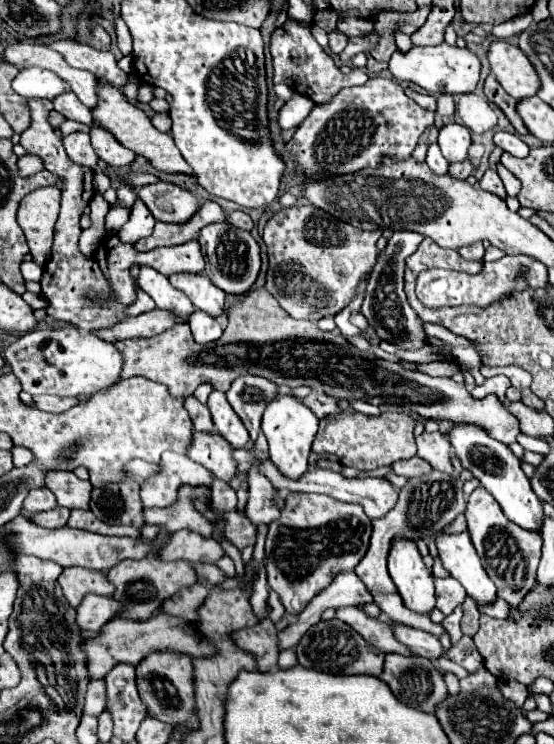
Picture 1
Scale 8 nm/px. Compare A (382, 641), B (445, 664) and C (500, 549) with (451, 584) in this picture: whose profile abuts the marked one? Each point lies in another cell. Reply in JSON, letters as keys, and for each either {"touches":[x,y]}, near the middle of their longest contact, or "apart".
{"A":"apart","B":"apart","C":"apart"}

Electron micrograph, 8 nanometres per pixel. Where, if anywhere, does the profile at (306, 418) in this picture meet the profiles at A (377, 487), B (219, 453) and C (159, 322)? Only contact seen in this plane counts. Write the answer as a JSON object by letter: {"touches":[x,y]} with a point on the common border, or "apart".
{"A":{"touches":[283,473]},"B":"apart","C":"apart"}

